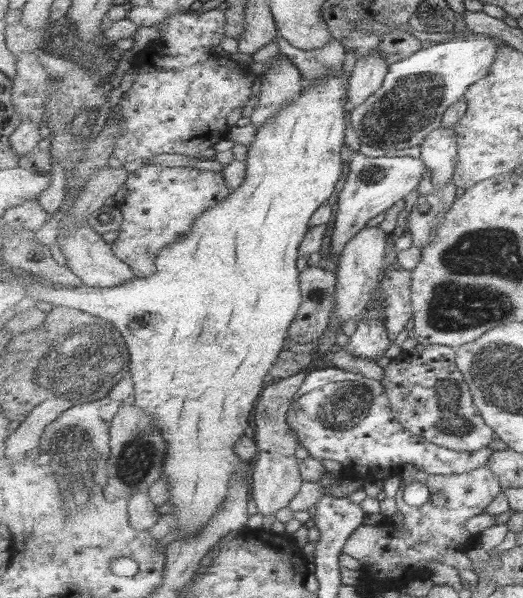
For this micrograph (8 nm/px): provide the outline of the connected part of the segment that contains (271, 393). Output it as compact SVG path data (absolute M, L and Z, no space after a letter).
M308 369L298 375L283 379L278 383L272 383L262 391L257 402L257 411L254 415L255 441L259 452L257 459L253 460L251 471L251 489L253 499L257 505L257 511L263 516L275 515L277 511L289 507L291 499L299 493L299 487L303 483L299 473L299 459L295 457L297 441L293 433L289 431L287 413L291 409L295 395L303 386L307 375L311 373Z

